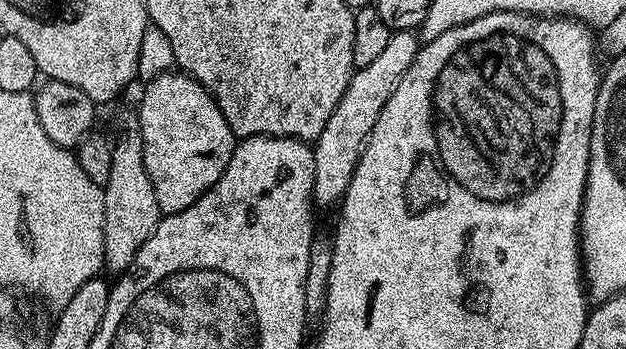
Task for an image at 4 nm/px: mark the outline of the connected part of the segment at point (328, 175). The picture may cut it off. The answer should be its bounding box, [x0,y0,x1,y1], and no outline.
[311,31,421,208]

